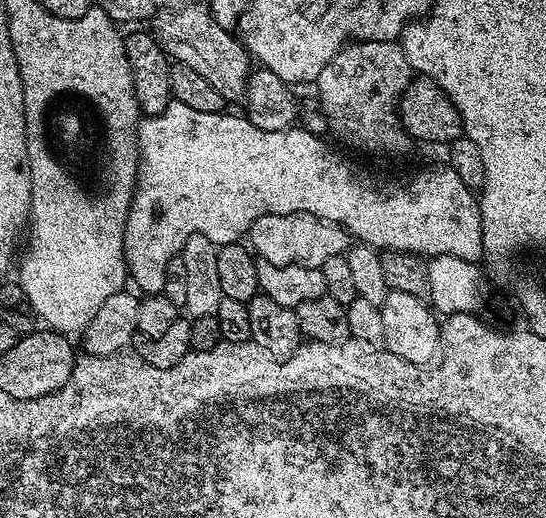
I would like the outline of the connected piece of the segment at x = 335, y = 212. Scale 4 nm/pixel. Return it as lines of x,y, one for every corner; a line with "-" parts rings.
170,102
168,109
159,115
147,115
139,122
138,130
138,177
137,187
134,191
134,200
130,202
130,212
126,222
126,266
129,278
132,283
139,287
137,290
143,296
153,295
156,291
158,274
162,271
162,263
170,263
173,259
179,258
182,253
184,241
193,235
208,237
216,245
223,243
239,242
249,232
252,224
265,215
311,215
317,219
323,219
329,223
336,223
345,229
359,244
377,249
379,252
407,251
413,255
433,257
436,255
447,255
448,257
460,257
470,263
478,263
484,255
484,211
474,200
475,192
449,165
442,167
430,167
419,175
414,175
406,184
402,183
374,183
374,179
362,167
354,163
342,163
342,159
329,147
323,136
313,135
305,131
301,125
286,127
282,131
269,131
268,129
256,129
248,117
238,115
226,115
222,111
216,113
200,113
183,103

